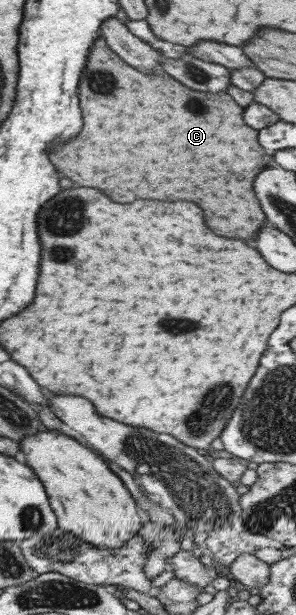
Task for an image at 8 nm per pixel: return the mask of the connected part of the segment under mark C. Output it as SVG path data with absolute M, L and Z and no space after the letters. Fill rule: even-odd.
M102 36L92 42L89 56L80 78L80 109L84 127L72 143L52 146L49 159L64 177L72 179L80 187L94 187L108 191L108 197L116 203L132 203L136 199L160 199L160 201L196 201L200 207L208 207L206 223L212 231L228 239L254 239L256 231L267 223L265 213L254 195L252 183L262 169L272 166L272 153L265 150L258 140L259 131L243 118L244 108L224 93L200 93L184 87L164 70L154 75L140 73L139 69L116 55ZM128 103L128 119L118 119L120 111ZM124 181L130 189L122 189Z

